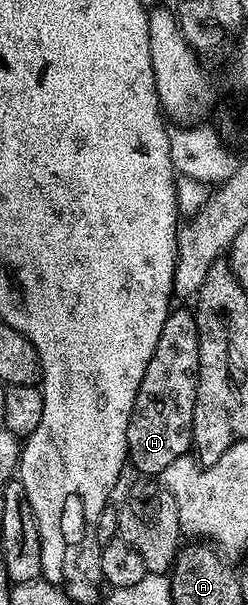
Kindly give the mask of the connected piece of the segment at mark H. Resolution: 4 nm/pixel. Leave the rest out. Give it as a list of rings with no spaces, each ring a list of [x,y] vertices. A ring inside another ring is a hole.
[[[171,309],[164,332],[160,332],[160,340],[156,340],[156,352],[152,352],[152,360],[148,360],[144,380],[140,380],[136,404],[132,404],[132,416],[128,420],[128,462],[140,473],[160,476],[172,460],[191,453],[199,364],[200,340],[194,310]]]

